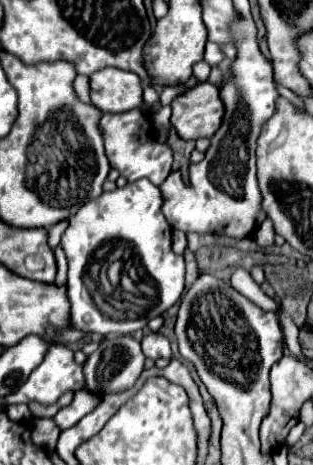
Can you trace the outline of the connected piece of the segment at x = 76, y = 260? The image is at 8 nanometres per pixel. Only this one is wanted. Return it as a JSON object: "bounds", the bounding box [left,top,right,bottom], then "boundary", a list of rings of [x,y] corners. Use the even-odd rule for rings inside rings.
{"bounds":[61,180,185,334],"boundary":[[[137,180],[125,188],[103,192],[97,200],[91,200],[69,218],[69,226],[61,238],[63,250],[69,260],[67,276],[67,298],[71,302],[71,324],[83,332],[95,334],[133,334],[135,330],[147,328],[149,320],[167,312],[175,302],[181,300],[185,290],[185,260],[171,250],[171,226],[167,238],[167,220],[161,212],[161,192],[149,180]],[[123,260],[123,274],[133,282],[133,288],[115,288],[107,278],[111,262]]]}

